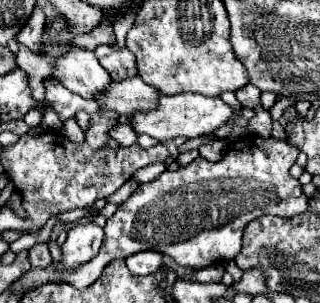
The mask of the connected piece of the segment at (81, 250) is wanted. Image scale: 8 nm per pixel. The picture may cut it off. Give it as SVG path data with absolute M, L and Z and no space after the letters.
M84 224L76 226L68 232L68 240L62 246L62 264L84 264L86 260L92 260L104 240L104 230L96 224Z

